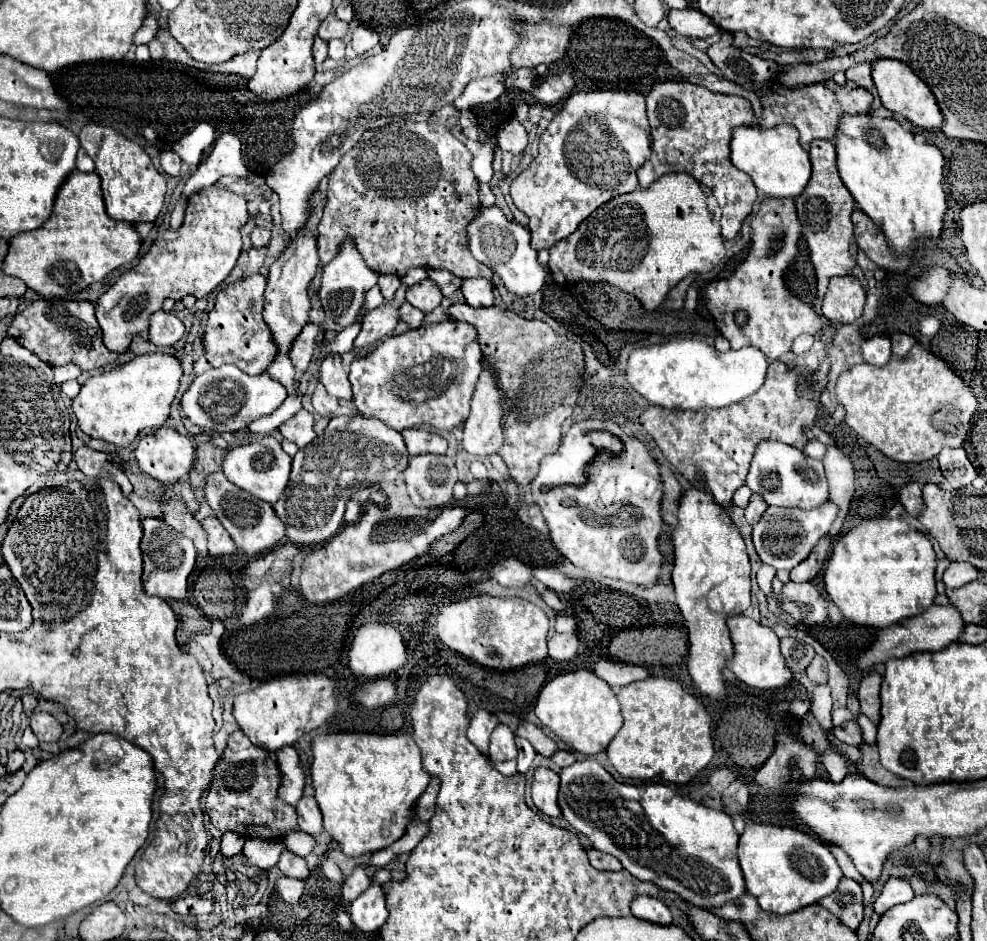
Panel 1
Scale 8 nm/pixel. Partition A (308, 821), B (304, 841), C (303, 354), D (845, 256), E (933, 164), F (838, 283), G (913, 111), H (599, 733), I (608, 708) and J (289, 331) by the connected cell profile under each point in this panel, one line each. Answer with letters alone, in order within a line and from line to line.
A
B
C
D
E
F
G
H I
J

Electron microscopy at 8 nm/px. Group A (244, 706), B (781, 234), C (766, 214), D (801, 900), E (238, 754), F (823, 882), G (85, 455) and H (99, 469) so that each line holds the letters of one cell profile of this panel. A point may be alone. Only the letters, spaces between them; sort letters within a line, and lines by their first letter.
A
B C
D F
E
G H

